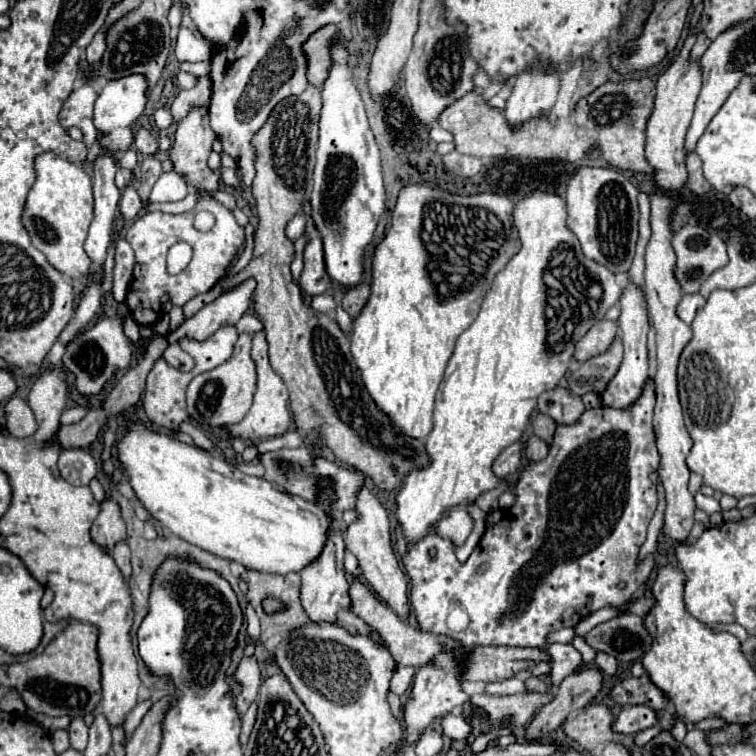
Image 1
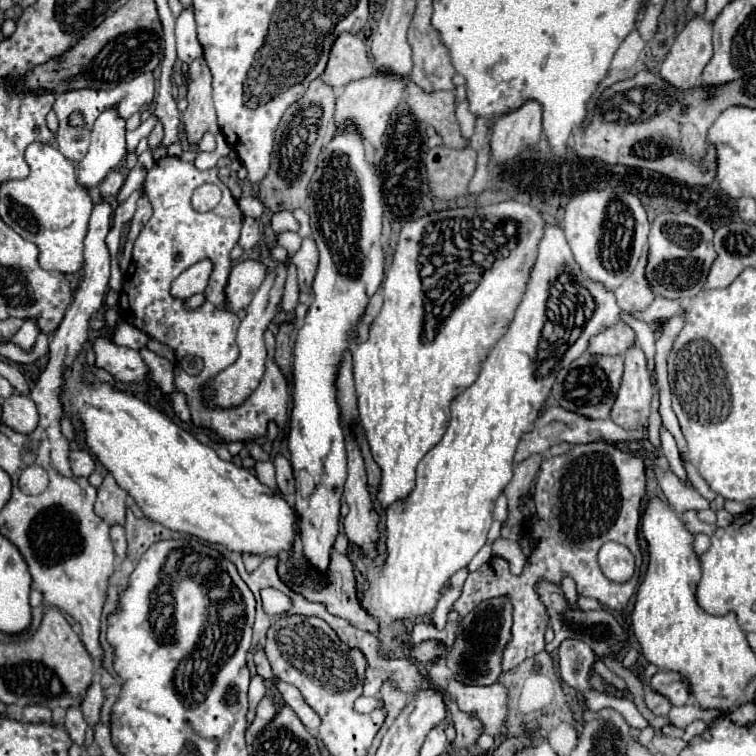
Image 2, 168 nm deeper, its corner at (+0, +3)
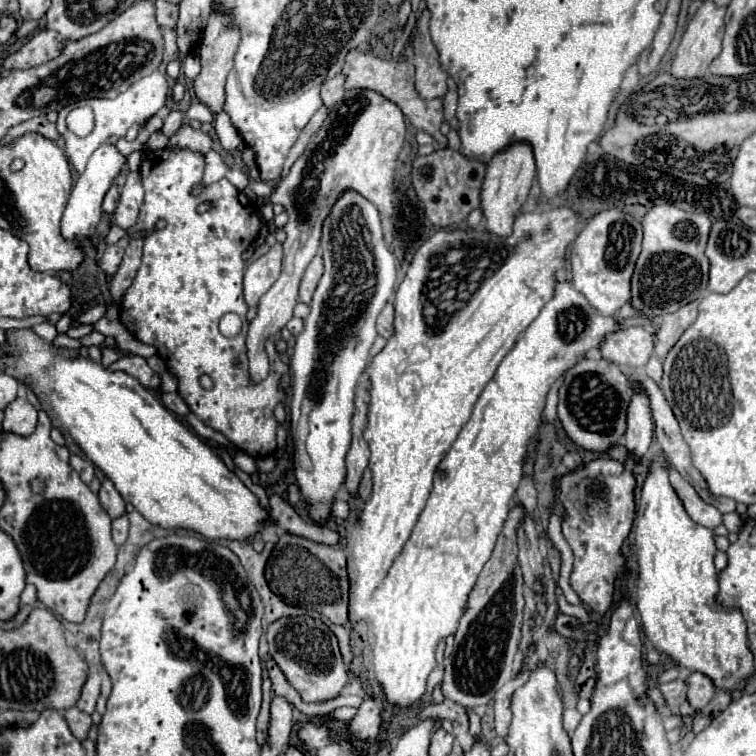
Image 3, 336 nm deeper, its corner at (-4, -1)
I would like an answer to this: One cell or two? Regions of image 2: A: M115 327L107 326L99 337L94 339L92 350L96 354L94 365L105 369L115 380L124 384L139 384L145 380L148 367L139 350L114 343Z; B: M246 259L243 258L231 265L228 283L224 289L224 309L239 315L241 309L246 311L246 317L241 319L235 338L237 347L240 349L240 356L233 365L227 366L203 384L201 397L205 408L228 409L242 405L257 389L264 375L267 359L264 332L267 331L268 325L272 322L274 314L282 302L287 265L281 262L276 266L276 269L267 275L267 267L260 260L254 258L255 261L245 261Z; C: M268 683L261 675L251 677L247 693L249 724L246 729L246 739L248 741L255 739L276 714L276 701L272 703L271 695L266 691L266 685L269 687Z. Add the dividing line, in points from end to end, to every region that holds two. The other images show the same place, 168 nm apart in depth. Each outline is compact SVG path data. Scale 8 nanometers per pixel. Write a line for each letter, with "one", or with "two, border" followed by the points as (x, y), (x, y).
A: one
B: two, border (267, 275), (255, 292), (245, 308)
C: two, border (269, 694), (265, 695), (257, 703), (250, 722)

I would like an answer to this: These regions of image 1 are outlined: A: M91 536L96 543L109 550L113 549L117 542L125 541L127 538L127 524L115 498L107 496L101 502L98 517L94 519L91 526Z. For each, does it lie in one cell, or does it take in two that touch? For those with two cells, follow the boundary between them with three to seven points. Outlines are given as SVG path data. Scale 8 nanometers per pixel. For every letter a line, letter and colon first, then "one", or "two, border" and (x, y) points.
A: one

